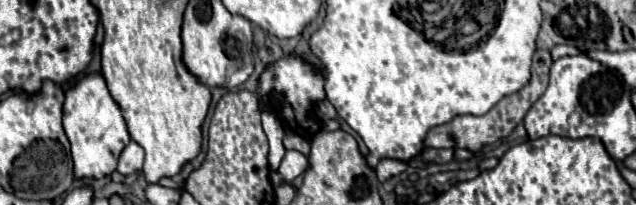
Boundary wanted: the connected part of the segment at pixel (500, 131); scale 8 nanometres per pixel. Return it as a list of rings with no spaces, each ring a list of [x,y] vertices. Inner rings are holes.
[[[536,49],[534,57],[532,57],[532,79],[530,79],[530,83],[528,83],[524,89],[520,89],[520,91],[516,91],[516,93],[504,97],[504,99],[502,99],[496,107],[492,107],[492,111],[488,111],[486,115],[480,115],[480,117],[476,117],[476,115],[458,115],[458,117],[454,117],[450,123],[444,123],[444,125],[438,125],[438,127],[430,129],[430,133],[426,135],[424,145],[426,145],[426,147],[468,149],[468,151],[476,153],[476,151],[480,151],[484,145],[492,145],[492,143],[496,143],[496,141],[500,141],[500,139],[506,139],[506,137],[514,131],[514,127],[522,123],[524,115],[526,115],[528,109],[536,103],[536,99],[546,91],[546,87],[548,87],[548,71],[550,71],[552,63],[554,63],[554,61],[552,61],[552,55],[550,55],[548,49]]]

